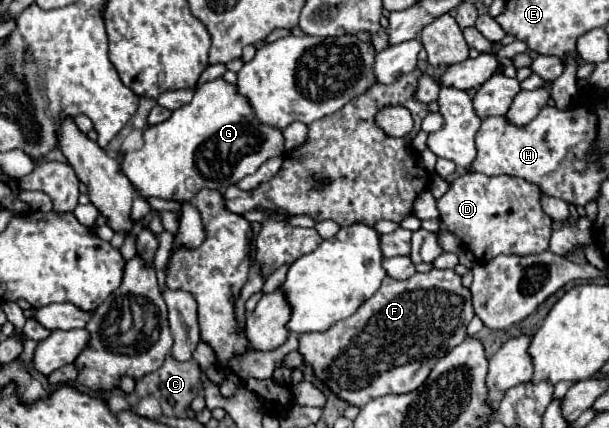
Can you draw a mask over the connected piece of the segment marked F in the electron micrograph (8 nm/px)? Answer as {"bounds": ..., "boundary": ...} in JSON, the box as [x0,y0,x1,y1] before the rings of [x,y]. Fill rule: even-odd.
{"bounds":[300,269,474,407],"boundary":[[[432,269],[428,273],[414,273],[406,281],[386,277],[380,289],[342,323],[334,323],[330,331],[300,335],[300,347],[304,361],[314,367],[314,373],[350,405],[364,407],[370,399],[390,393],[410,393],[420,387],[436,361],[444,357],[452,347],[466,339],[466,327],[474,317],[470,289],[462,285],[462,277],[454,269]]]}

